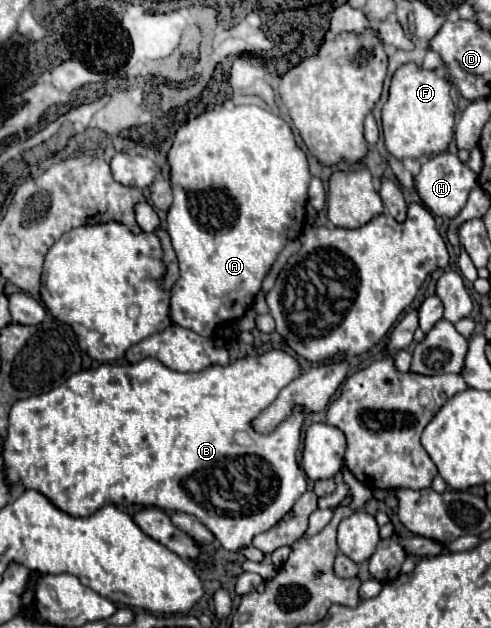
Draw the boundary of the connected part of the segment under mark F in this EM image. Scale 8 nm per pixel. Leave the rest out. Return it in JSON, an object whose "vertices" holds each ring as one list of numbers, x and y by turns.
{"vertices":[[415,63,401,65,389,87,389,99,383,105,383,133,385,145,397,159,437,155,447,149,453,139,455,125,455,103,451,99,451,81,437,71,421,69]]}

